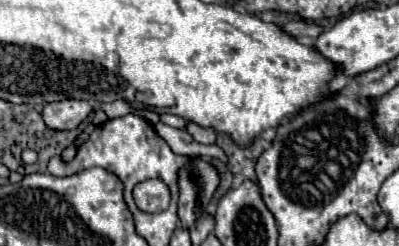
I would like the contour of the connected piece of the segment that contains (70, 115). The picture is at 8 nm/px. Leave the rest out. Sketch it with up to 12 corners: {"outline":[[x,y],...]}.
{"outline":[[84,100],[46,104],[42,118],[52,130],[74,130],[92,106]]}

